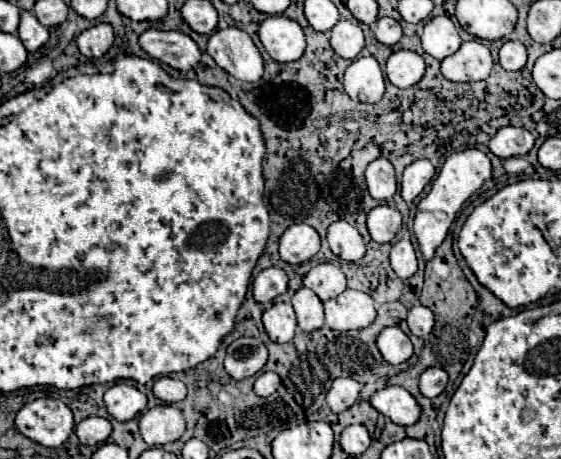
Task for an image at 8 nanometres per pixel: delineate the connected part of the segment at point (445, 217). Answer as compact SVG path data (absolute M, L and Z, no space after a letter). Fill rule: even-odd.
M466 149L466 151L454 153L446 159L446 163L442 165L436 181L432 183L430 193L418 203L418 211L416 211L416 217L414 217L414 233L416 233L420 251L422 251L426 261L430 261L434 257L438 245L448 235L448 229L450 229L456 213L460 211L460 207L466 203L466 199L474 191L478 191L482 187L482 183L486 179L490 179L490 175L492 175L492 163L478 149Z

